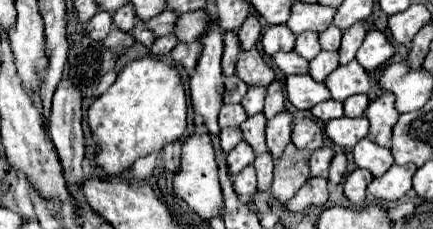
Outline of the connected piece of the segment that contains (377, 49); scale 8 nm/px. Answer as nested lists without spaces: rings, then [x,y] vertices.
[[[369,30],[365,34],[363,44],[357,50],[355,60],[363,66],[365,72],[371,72],[371,70],[379,68],[381,64],[385,64],[391,56],[393,56],[393,46],[387,40],[387,36],[379,30]]]

